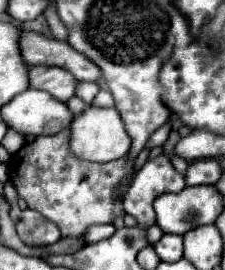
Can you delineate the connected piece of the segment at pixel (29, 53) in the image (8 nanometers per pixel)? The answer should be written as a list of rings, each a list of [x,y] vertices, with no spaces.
[[[23,32],[21,50],[29,66],[61,66],[69,70],[79,82],[99,82],[103,78],[103,72],[97,68],[97,64],[71,48],[67,42],[45,38],[35,32]]]

